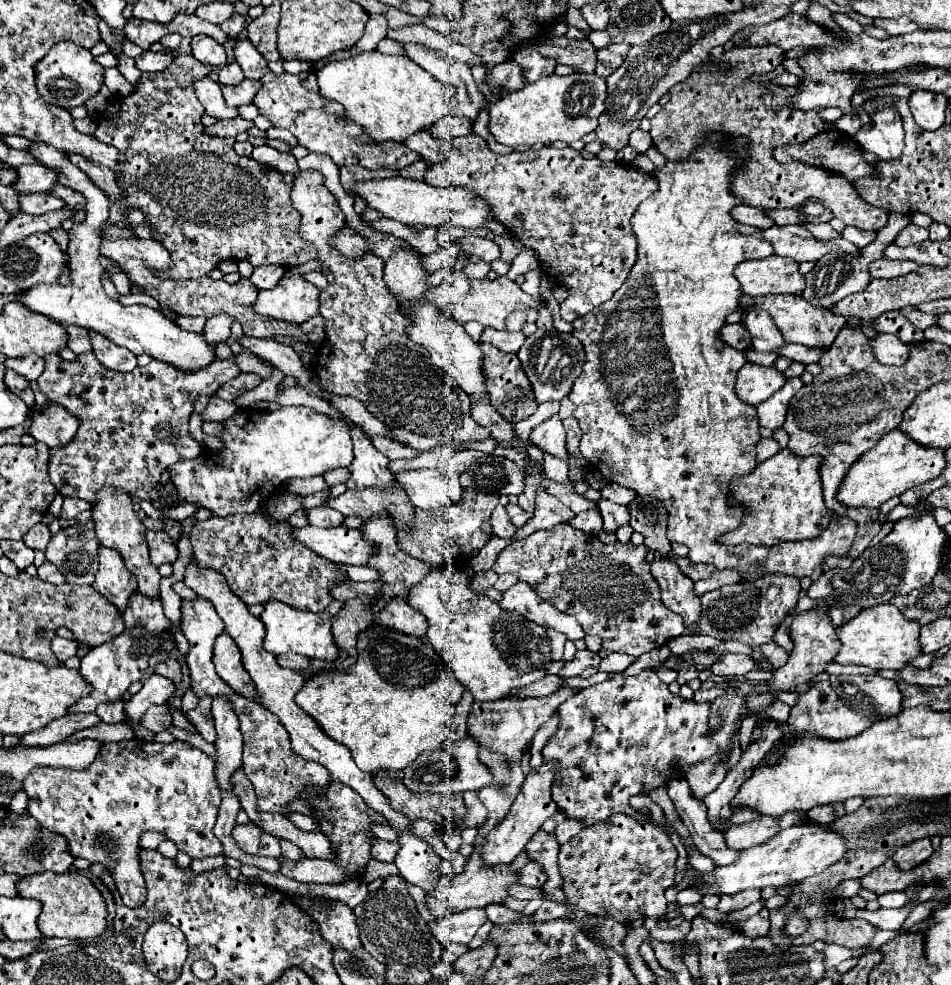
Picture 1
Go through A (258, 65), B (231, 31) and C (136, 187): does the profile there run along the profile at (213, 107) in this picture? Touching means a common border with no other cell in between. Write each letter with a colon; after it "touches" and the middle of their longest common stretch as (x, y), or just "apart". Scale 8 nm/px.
A: apart
B: apart
C: touches (194, 91)

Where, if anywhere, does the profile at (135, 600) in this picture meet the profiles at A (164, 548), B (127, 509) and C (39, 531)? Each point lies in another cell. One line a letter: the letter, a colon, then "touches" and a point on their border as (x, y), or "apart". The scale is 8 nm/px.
A: apart
B: touches (146, 593)
C: apart

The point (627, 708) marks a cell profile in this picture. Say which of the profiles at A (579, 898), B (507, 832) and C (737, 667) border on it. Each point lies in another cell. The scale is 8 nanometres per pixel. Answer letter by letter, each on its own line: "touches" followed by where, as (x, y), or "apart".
A: touches (610, 816)
B: touches (553, 782)
C: apart

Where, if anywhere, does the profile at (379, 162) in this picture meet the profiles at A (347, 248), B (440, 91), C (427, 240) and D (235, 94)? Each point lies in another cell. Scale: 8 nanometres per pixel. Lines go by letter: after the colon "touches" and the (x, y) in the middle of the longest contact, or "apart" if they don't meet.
A: apart
B: touches (352, 119)
C: apart
D: touches (257, 90)

